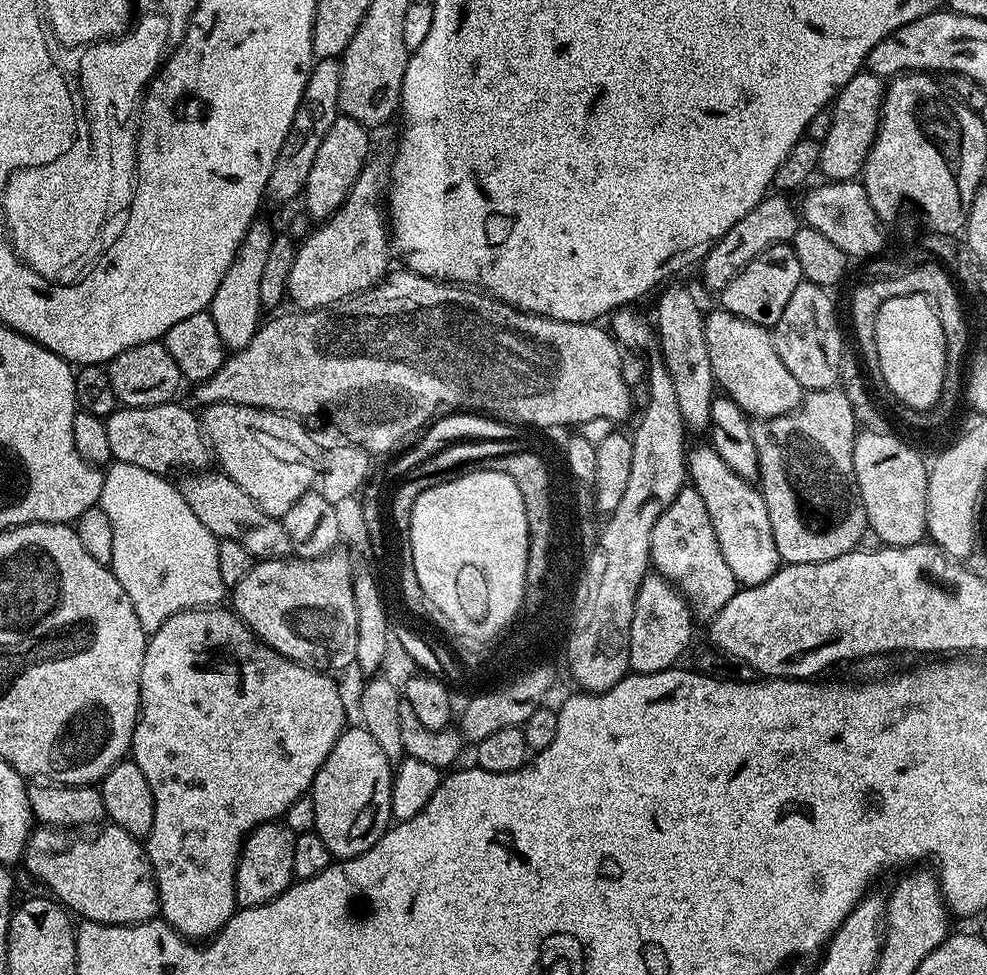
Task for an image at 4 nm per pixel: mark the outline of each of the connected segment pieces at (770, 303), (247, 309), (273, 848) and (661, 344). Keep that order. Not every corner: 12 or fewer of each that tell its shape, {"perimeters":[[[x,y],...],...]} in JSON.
{"perimeters":[[[771,244],[724,287],[727,312],[775,326],[803,280]],[[253,220],[210,311],[225,349],[262,323],[274,230]],[[259,824],[240,848],[236,903],[269,904],[293,883],[297,833]],[[690,289],[656,300],[658,352],[685,429],[707,433],[718,385]]]}

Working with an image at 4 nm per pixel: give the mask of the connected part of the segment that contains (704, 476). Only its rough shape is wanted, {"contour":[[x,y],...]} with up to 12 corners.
{"contour":[[711,443],[687,449],[718,550],[737,585],[782,567],[770,514]]}

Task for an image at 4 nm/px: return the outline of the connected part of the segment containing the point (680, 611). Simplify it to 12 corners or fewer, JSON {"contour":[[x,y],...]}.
{"contour":[[645,576],[630,622],[629,669],[673,667],[692,640],[692,609]]}

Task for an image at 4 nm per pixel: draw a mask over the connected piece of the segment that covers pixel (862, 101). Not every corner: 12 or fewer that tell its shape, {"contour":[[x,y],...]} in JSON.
{"contour":[[861,70],[830,108],[819,171],[861,175],[886,84]]}

